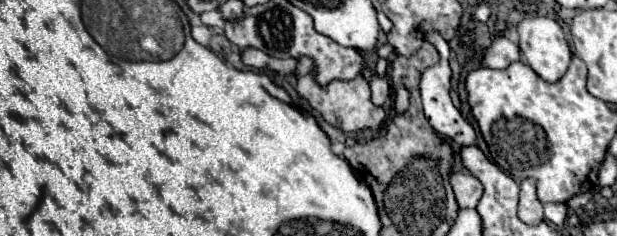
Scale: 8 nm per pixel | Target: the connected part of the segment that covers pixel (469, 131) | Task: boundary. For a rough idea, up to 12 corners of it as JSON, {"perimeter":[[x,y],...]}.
{"perimeter":[[448,57],[428,67],[420,93],[428,123],[458,147],[476,133],[450,99]]}

